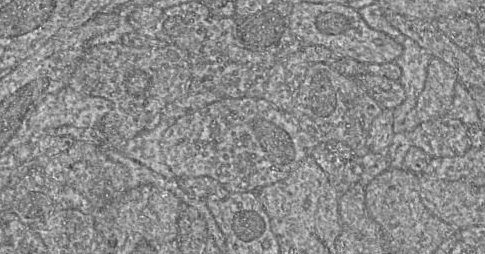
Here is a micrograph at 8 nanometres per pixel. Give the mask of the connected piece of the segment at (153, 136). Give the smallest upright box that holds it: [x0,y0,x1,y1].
[122,119,176,180]

